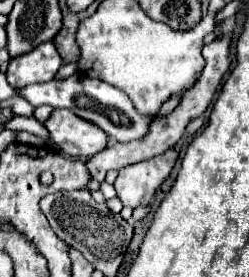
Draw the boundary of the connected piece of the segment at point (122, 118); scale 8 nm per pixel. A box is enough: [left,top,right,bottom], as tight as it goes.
[23,75,183,143]

